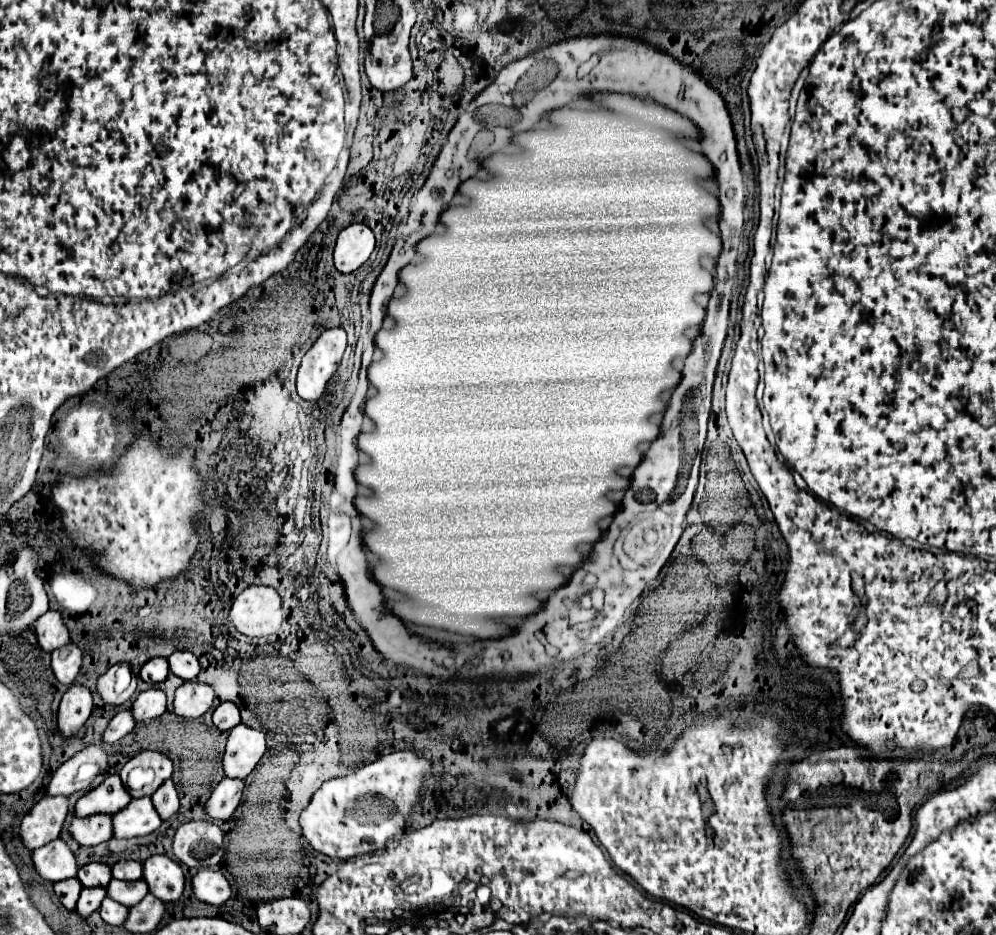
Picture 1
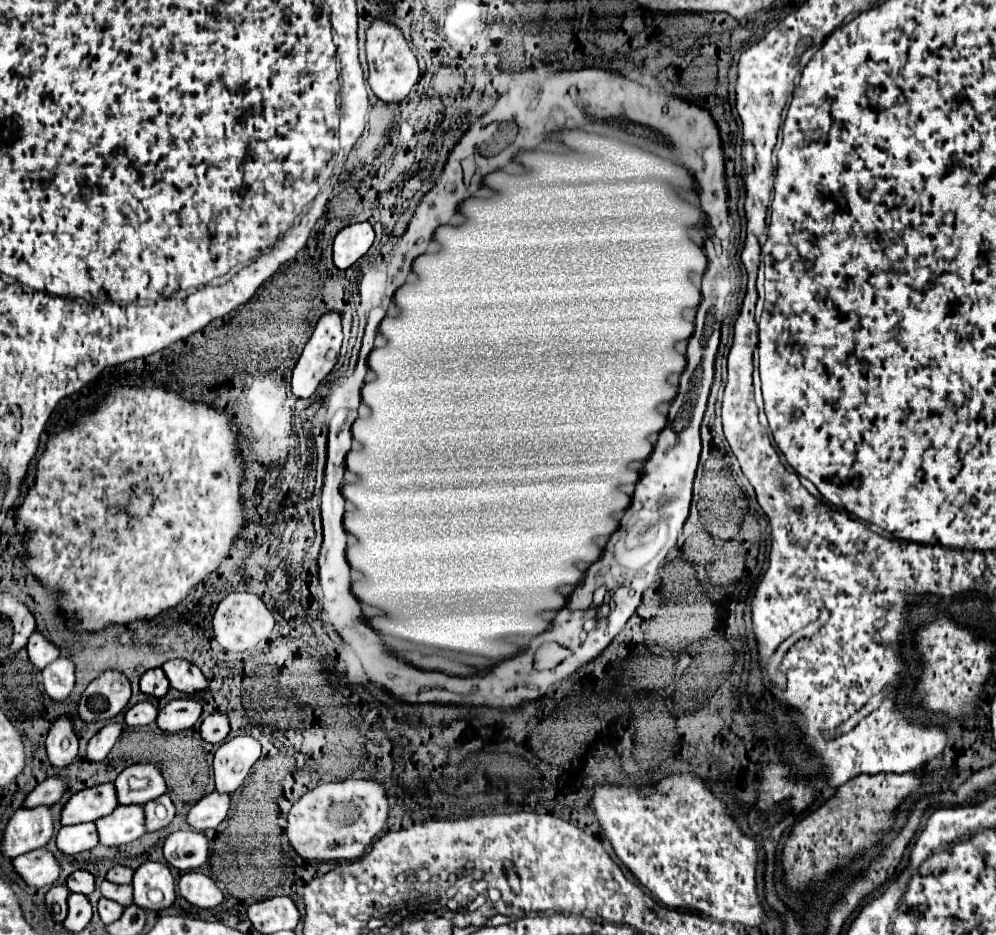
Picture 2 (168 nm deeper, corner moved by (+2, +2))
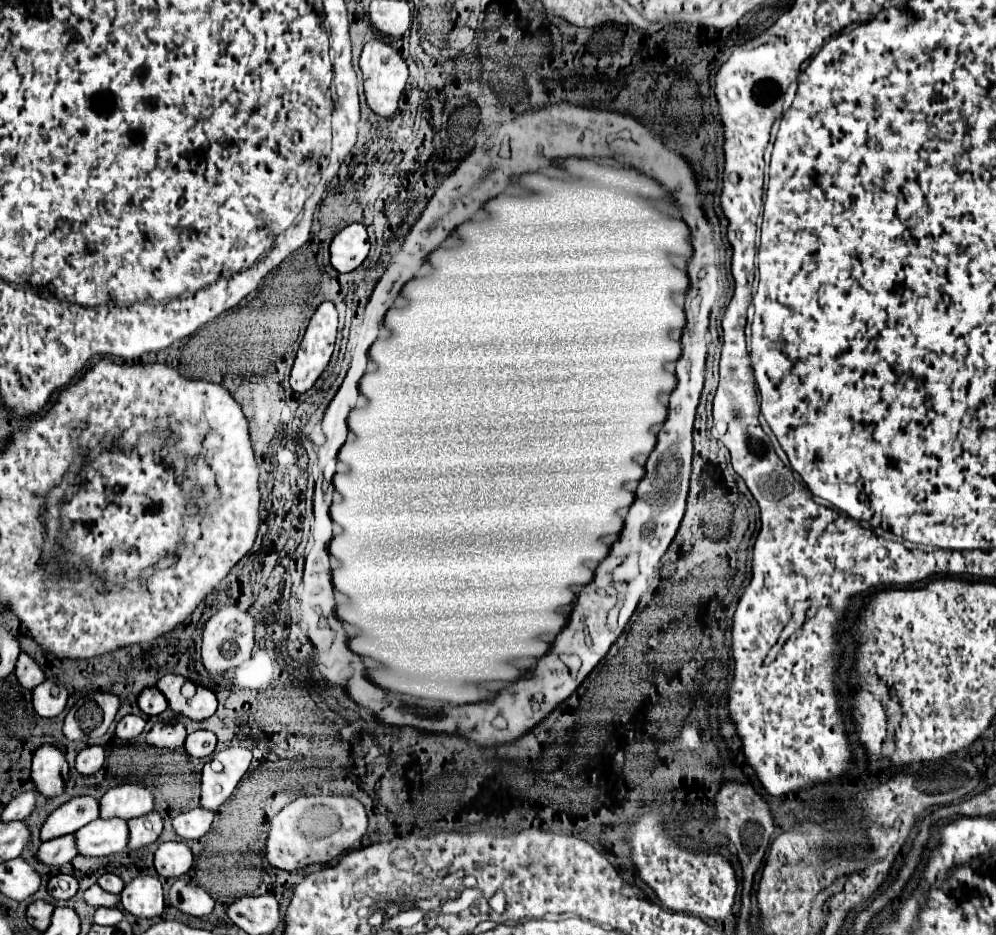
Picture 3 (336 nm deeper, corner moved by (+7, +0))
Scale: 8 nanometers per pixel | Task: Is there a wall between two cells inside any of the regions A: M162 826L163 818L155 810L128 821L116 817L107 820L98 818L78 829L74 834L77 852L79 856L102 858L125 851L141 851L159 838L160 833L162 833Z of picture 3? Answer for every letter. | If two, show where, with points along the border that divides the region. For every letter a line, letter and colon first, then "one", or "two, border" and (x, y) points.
A: two, border (127, 821), (128, 841), (126, 847), (128, 850)

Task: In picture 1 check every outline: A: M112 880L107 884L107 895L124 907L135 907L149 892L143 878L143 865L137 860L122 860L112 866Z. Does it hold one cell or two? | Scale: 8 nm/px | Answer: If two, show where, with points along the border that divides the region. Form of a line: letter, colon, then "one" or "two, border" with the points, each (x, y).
A: two, border (112, 878), (124, 880), (141, 879)

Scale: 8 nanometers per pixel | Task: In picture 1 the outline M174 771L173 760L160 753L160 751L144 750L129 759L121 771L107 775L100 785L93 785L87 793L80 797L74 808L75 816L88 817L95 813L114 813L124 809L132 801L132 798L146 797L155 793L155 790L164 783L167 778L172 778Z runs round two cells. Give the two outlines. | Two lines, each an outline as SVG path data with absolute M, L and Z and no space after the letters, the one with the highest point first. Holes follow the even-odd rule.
M144 750L129 759L118 774L132 798L146 797L167 778L172 778L173 760L160 751Z
M119 774L107 775L100 785L93 785L87 793L80 797L74 808L75 816L88 817L95 813L114 813L124 809L132 801Z

